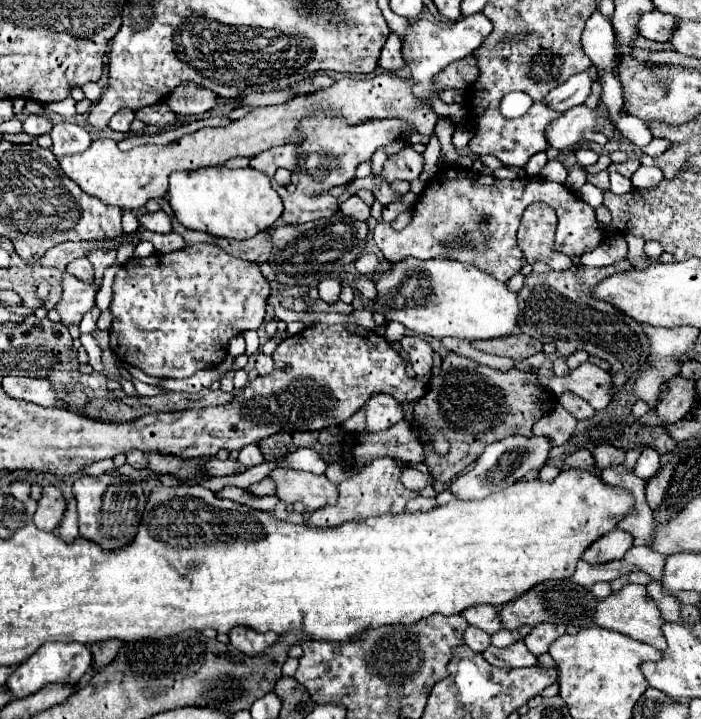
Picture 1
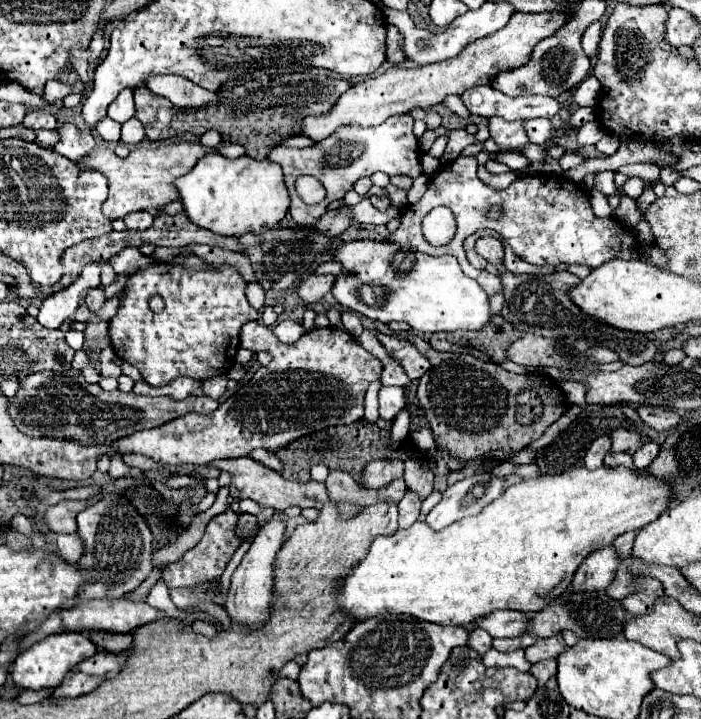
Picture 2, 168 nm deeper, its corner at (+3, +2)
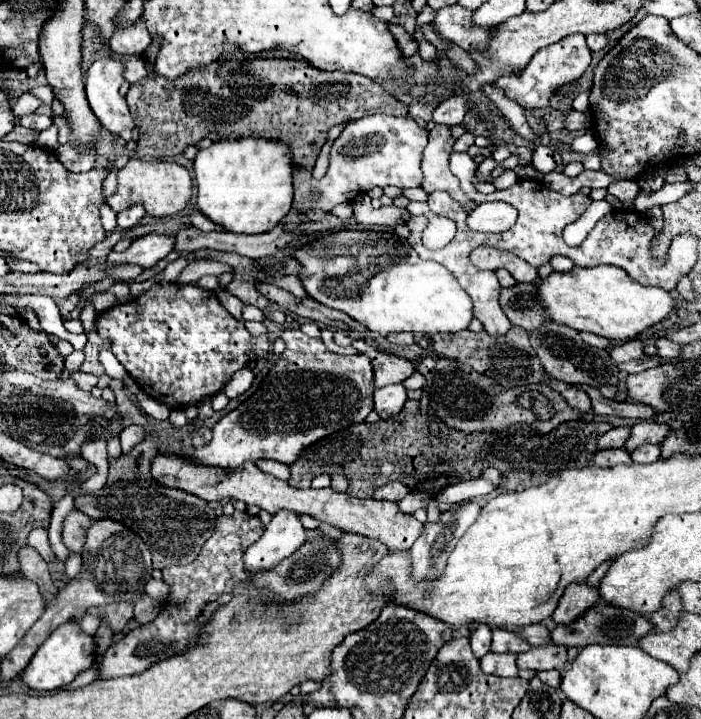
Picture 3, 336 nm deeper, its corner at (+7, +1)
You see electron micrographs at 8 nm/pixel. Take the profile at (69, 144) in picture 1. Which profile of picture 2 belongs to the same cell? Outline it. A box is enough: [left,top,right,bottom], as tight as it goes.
[53,124,97,162]

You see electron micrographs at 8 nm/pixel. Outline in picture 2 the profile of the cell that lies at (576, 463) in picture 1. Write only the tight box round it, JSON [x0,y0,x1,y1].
[585,436,611,468]

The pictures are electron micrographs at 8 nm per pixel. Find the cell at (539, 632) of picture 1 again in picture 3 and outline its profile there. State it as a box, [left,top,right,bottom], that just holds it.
[517,643,567,669]

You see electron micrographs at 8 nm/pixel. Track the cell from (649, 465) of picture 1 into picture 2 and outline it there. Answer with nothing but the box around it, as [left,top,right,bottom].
[633,442,659,470]

